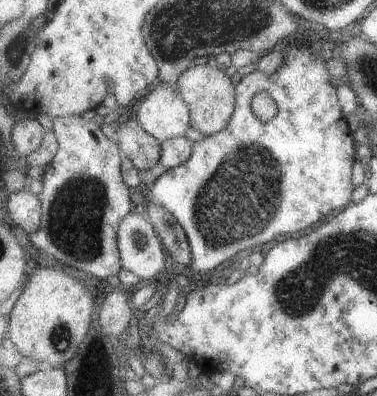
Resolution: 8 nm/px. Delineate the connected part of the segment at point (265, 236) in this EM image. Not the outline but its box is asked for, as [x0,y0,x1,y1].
[147,44,357,272]

